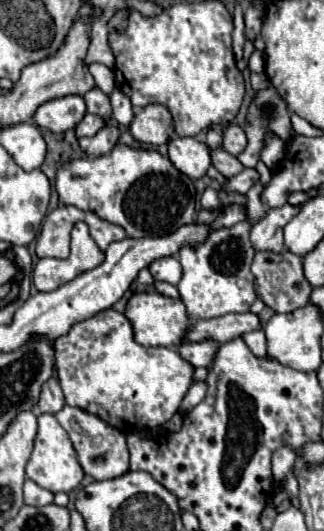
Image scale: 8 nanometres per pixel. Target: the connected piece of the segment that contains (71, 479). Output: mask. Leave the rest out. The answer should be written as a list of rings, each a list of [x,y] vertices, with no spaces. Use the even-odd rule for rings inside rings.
[[[42,414],[38,418],[38,436],[34,440],[34,450],[26,466],[26,476],[34,480],[38,486],[50,490],[50,492],[70,492],[74,490],[80,480],[84,478],[84,470],[76,460],[76,452],[72,448],[72,442],[66,434],[66,430],[56,422],[52,414]]]

